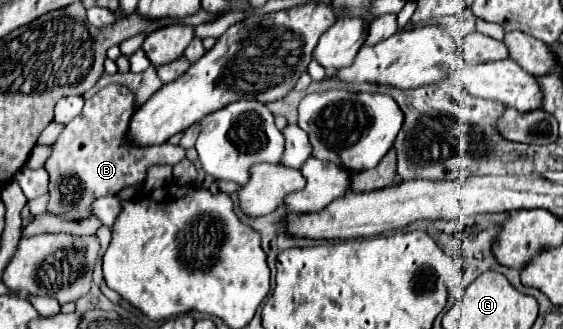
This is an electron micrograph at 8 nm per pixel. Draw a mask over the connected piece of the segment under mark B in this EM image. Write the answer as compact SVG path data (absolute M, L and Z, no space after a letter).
M108 85L84 103L82 113L62 129L46 159L44 169L50 177L50 199L44 213L56 215L62 221L84 221L92 217L94 199L116 195L126 187L142 183L152 165L176 165L186 157L184 149L168 142L138 149L136 145L128 145L124 137L128 135L128 123L134 111L136 97L124 85Z

